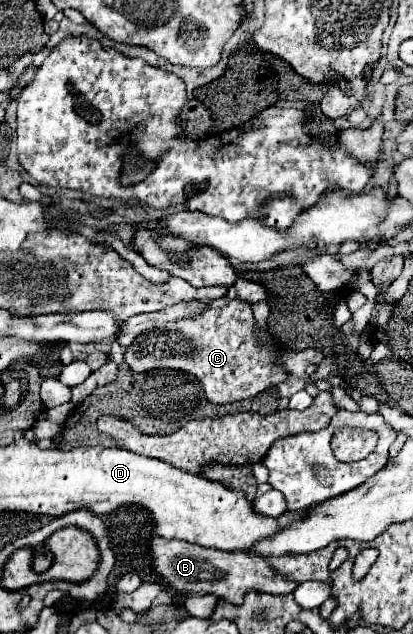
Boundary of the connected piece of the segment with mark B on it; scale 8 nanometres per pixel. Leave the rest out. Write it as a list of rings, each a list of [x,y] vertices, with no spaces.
[[[151,537],[149,541],[149,555],[153,557],[157,573],[177,591],[183,593],[211,593],[221,599],[227,599],[235,605],[243,601],[243,595],[249,589],[265,591],[271,595],[287,595],[295,591],[295,585],[299,585],[293,579],[287,579],[285,575],[279,575],[269,563],[261,557],[247,555],[243,551],[215,551],[201,545],[193,545],[187,541],[167,541],[163,537]]]

